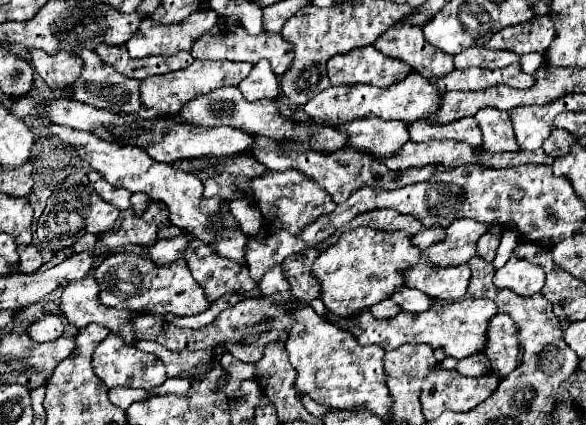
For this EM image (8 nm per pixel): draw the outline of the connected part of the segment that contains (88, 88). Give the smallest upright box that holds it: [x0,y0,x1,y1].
[70,50,160,118]

